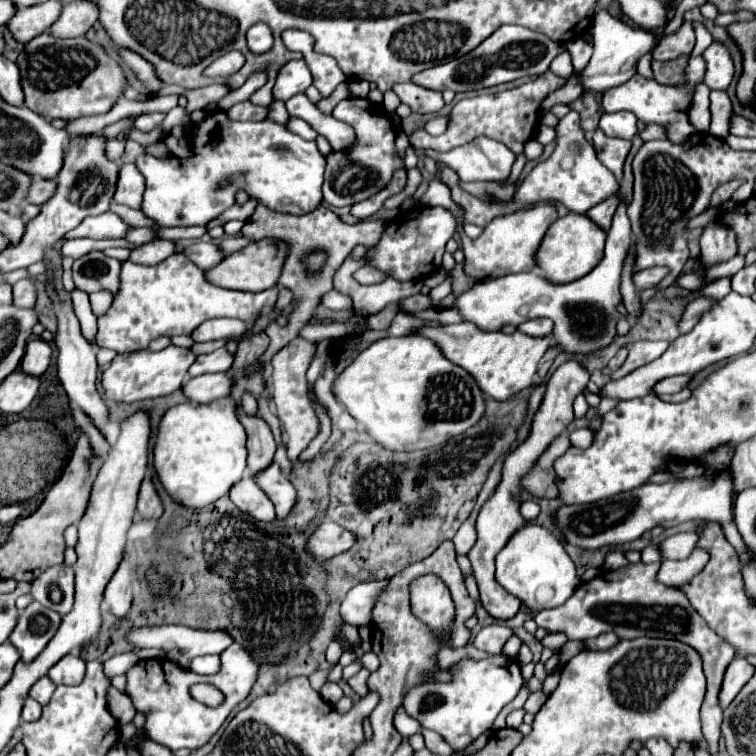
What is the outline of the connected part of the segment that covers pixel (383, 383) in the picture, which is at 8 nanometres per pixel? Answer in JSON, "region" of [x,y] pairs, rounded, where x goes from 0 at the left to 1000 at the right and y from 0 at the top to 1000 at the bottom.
{"region":[[[554,443],[501,448],[499,454],[478,464],[475,472],[446,496],[440,522],[456,536],[456,541],[472,557],[472,562],[499,589],[515,597],[549,597],[575,591],[628,562],[642,544],[639,520],[626,504],[626,499],[615,488],[589,475],[570,448]]]}

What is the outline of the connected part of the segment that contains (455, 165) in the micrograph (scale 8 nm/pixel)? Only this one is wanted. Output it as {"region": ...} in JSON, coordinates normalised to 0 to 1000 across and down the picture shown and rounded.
{"region":[[[631,181],[628,187],[591,202],[571,197],[562,201],[566,208],[586,213],[599,224],[610,239],[668,239],[681,216],[681,202],[647,181]]]}

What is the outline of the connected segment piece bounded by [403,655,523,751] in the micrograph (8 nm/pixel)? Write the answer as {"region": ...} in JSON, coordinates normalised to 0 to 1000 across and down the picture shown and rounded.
{"region":[[[615,869],[594,882],[594,903],[557,903],[536,917],[533,935],[546,948],[554,951],[557,964],[570,964],[581,970],[597,988],[615,991],[636,970],[647,967],[660,940],[681,925],[692,906],[692,896],[684,872],[642,869],[623,872]]]}

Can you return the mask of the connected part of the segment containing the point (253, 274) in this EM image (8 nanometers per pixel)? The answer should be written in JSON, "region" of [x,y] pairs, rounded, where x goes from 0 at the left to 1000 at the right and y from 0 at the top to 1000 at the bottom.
{"region":[[[348,316],[348,319],[337,319],[329,321],[327,327],[295,340],[284,353],[271,356],[271,369],[282,377],[292,377],[298,382],[327,382],[327,385],[351,385],[356,380],[364,380],[369,361],[372,361],[372,351],[377,343],[377,321],[364,319],[364,316]]]}

